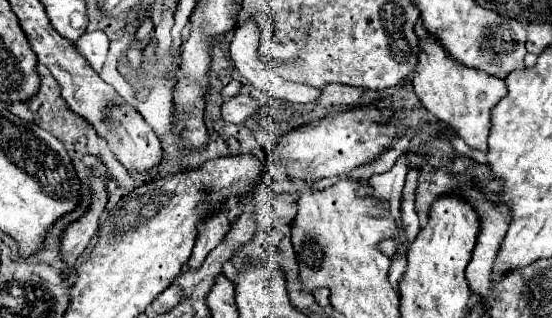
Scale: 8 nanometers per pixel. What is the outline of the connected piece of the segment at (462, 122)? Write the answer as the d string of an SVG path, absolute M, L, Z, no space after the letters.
M429 35L429 39L419 41L421 53L419 63L413 73L413 85L415 93L425 105L429 113L433 113L437 119L453 127L471 149L487 153L487 137L491 129L491 107L507 95L507 85L503 79L497 79L493 75L487 75L479 69L465 69L457 67L455 61L447 59L449 55L445 49L437 43L435 37Z

